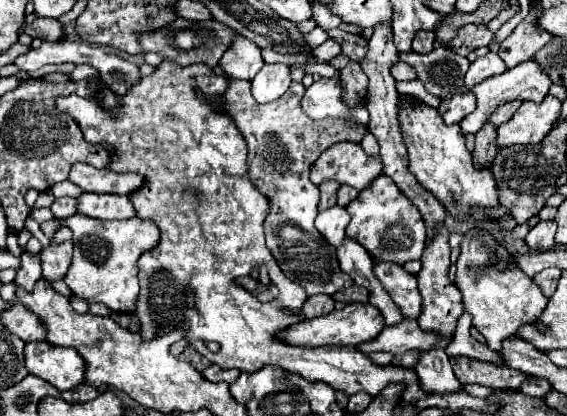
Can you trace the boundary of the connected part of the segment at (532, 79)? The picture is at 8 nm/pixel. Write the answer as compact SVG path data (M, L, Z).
M528 59L512 69L506 69L504 73L496 75L496 77L490 77L486 81L482 81L480 85L476 85L472 91L478 99L478 107L474 113L470 113L470 117L464 117L460 121L460 127L462 127L462 133L476 133L484 123L486 119L494 113L494 109L502 103L508 103L508 101L514 101L514 99L520 99L520 101L534 101L534 103L542 103L542 99L546 97L548 89L550 89L550 79L548 75L538 67L536 61Z

